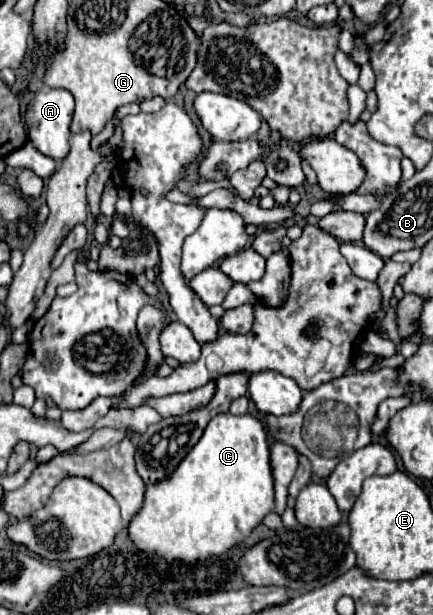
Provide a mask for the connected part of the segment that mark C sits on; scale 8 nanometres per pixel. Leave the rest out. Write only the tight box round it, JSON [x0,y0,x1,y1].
[129,415,275,561]

